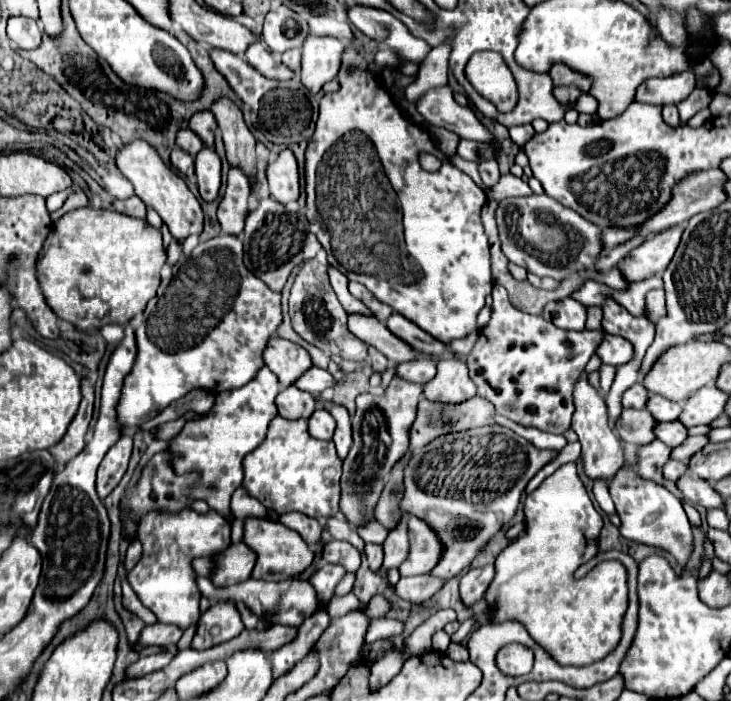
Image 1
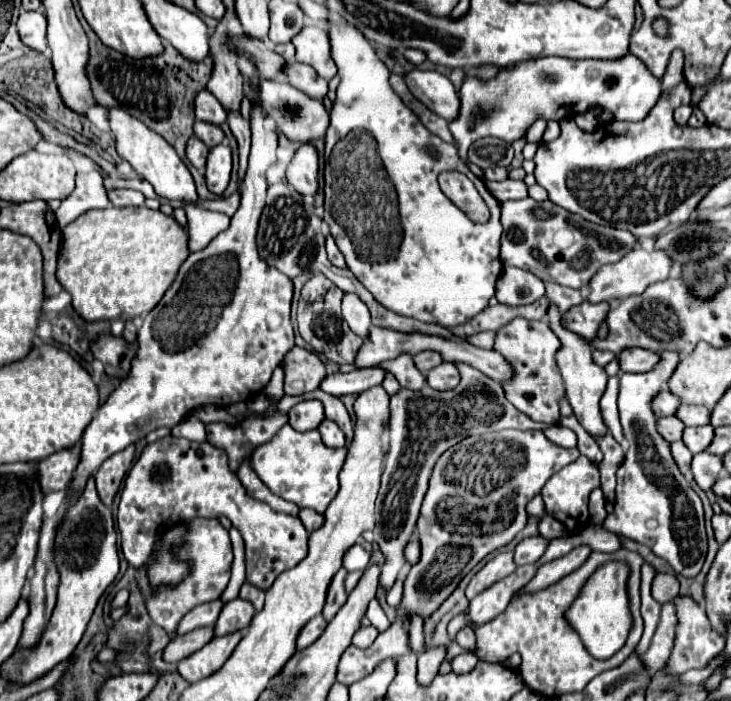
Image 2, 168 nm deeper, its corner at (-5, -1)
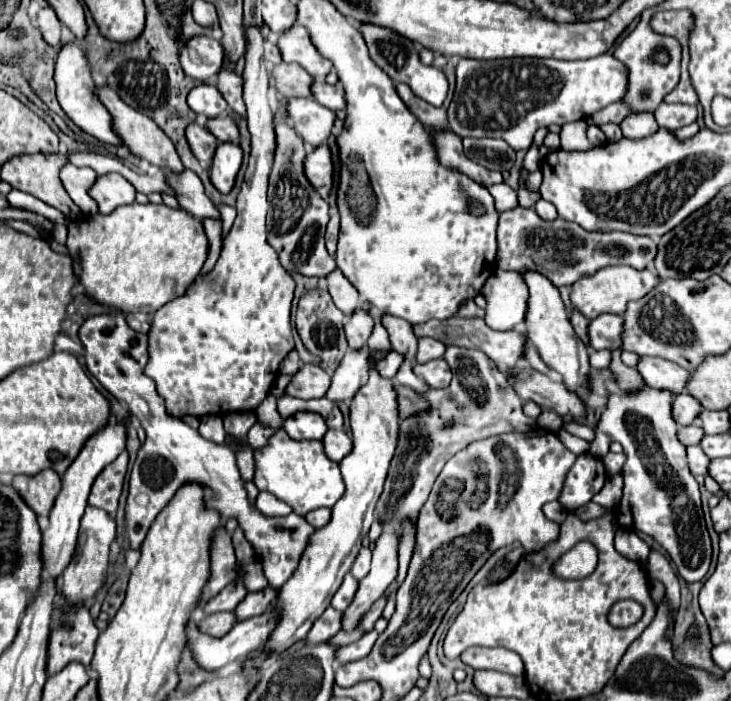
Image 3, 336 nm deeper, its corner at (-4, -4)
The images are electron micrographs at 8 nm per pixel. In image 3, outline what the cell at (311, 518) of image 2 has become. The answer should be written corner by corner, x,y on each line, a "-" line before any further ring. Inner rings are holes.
318,508
318,510
310,512
310,514
306,514
306,520
308,520
312,526
322,528
322,526
326,526
326,522
330,522
330,514
332,514
330,508

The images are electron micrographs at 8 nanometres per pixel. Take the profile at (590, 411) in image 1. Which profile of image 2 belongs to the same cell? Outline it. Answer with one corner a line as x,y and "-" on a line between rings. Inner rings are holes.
551,303
551,309
547,313
549,317
549,323
553,327
553,331
559,335
563,347
559,349
559,355
557,355
557,363
559,363
559,371
561,371
561,377
565,381
565,391
567,391
567,401
569,405
573,407
575,411
575,417
577,421
585,427
585,431
599,439
599,437
605,437
607,435
607,427
603,423
603,417
601,417
601,409
599,409
599,399
605,391
605,385
607,385
607,373
603,367
595,365
593,359
591,359
591,347
575,333
567,331
561,327
561,315
555,311
553,303

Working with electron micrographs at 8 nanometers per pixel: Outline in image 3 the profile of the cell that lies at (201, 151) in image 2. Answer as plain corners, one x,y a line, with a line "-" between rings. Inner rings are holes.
192,122
186,128
186,140
194,152
194,156
202,162
204,168
212,164
214,152
216,152
216,136
210,134
200,122

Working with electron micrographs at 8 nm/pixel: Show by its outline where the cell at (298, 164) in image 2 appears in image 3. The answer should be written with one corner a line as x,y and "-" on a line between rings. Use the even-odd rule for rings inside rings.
324,142
312,154
306,156
306,176
322,198
328,198
334,184
334,164
328,144

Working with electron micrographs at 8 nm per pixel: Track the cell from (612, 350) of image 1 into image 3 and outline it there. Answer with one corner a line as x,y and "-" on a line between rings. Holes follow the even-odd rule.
640,358
638,372
650,388
668,390
672,394
680,394
690,380
690,372
662,358

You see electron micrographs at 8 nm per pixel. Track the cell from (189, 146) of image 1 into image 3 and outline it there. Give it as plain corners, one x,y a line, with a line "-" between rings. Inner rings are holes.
224,114
218,118
210,118
206,122
206,128
220,140
220,142
238,142
240,140
240,132
238,132
238,124
232,116

